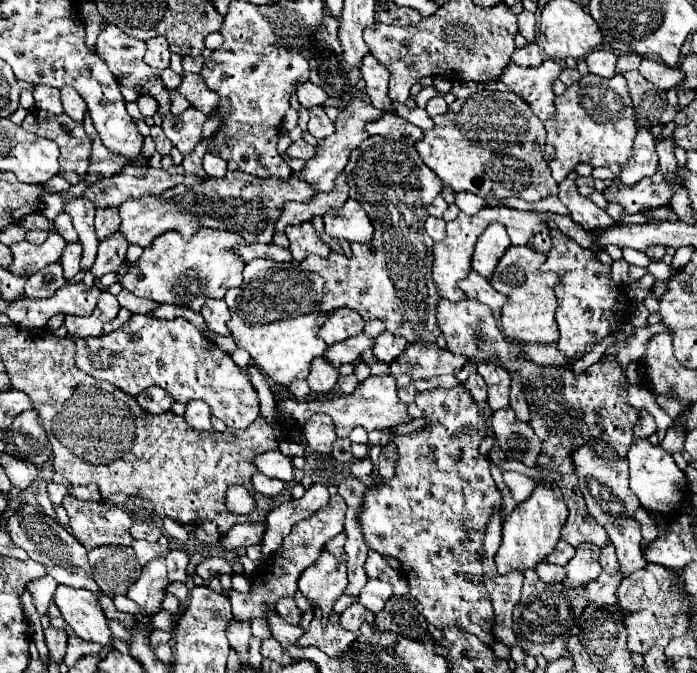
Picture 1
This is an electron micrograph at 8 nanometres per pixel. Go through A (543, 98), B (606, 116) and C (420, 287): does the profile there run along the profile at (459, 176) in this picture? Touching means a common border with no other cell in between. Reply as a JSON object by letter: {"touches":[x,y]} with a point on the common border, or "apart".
{"A":{"touches":[528,105]},"B":{"touches":[544,156]},"C":{"touches":[427,166]}}

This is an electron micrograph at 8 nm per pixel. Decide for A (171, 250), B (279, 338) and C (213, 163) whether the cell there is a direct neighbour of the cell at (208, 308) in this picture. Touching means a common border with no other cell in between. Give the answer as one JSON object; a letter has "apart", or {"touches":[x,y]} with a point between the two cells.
{"A":{"touches":[207,299]},"B":{"touches":[230,315]},"C":"apart"}

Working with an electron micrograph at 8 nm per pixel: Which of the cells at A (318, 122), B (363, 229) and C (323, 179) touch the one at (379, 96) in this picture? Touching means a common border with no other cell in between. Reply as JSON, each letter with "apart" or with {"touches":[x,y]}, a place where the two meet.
{"A":"apart","B":"apart","C":{"touches":[377,108]}}

